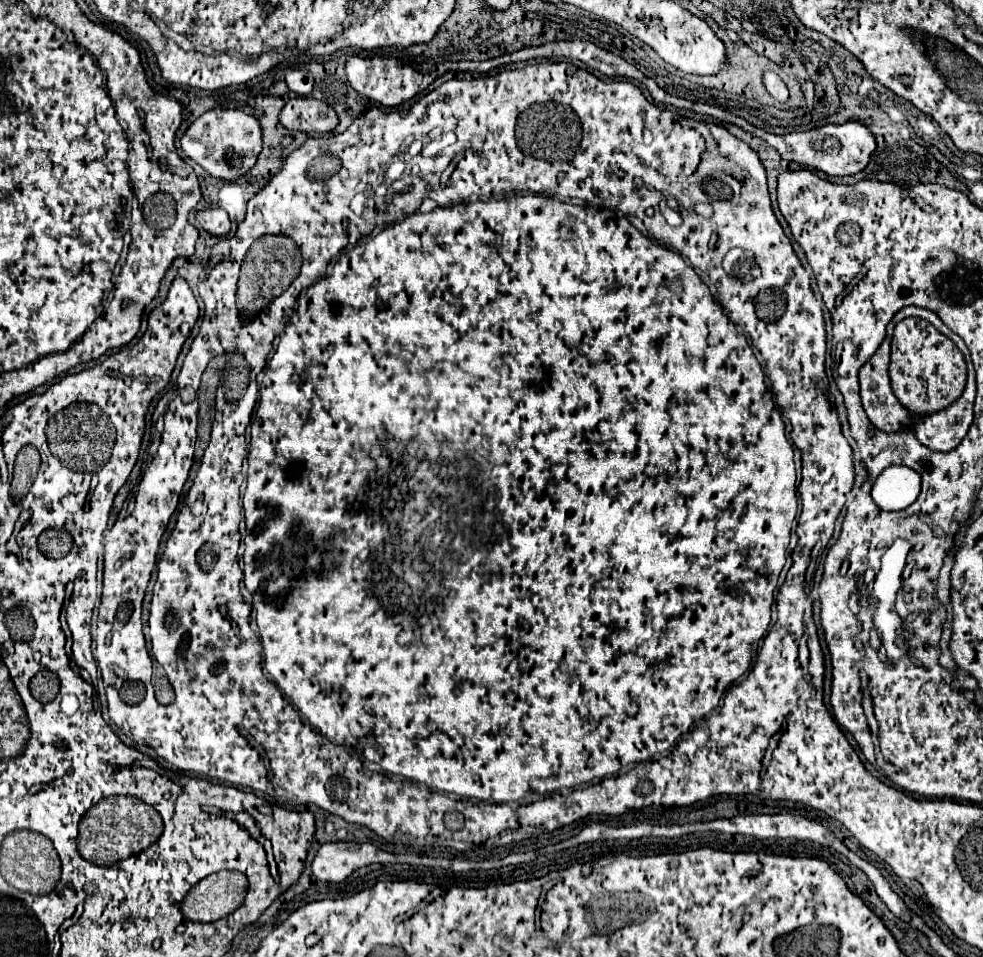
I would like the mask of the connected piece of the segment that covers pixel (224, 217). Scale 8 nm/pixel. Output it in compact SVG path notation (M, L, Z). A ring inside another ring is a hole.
M206 208L206 210L200 210L200 212L196 212L196 220L212 236L226 236L230 232L228 214L222 208Z

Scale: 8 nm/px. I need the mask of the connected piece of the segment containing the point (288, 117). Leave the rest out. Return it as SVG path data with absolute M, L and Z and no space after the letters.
M298 96L298 98L290 98L284 104L280 112L280 122L288 130L326 134L338 126L338 116L334 108L322 100L310 96Z

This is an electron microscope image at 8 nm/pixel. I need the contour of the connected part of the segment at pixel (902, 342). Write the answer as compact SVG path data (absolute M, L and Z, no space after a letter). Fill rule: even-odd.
M904 318L896 324L890 346L890 386L900 404L914 416L944 410L960 398L966 386L966 360L958 346L922 318Z

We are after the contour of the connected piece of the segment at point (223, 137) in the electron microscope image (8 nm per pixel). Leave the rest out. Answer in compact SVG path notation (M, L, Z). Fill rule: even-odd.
M214 108L204 112L198 120L190 124L190 128L180 140L180 146L184 154L196 164L200 164L210 176L222 180L236 180L238 176L248 174L248 170L256 164L262 150L262 130L258 120L250 114L244 114L242 110Z

